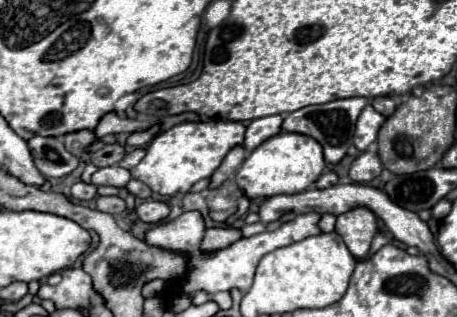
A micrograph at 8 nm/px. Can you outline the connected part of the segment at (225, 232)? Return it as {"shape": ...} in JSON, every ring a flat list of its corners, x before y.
{"shape":[[214,227,214,229,208,229,208,233,204,235,204,239,200,243,200,251,202,253,214,253,214,251,226,249,232,243,236,243,240,237,242,237,240,229,234,229,234,227]]}

